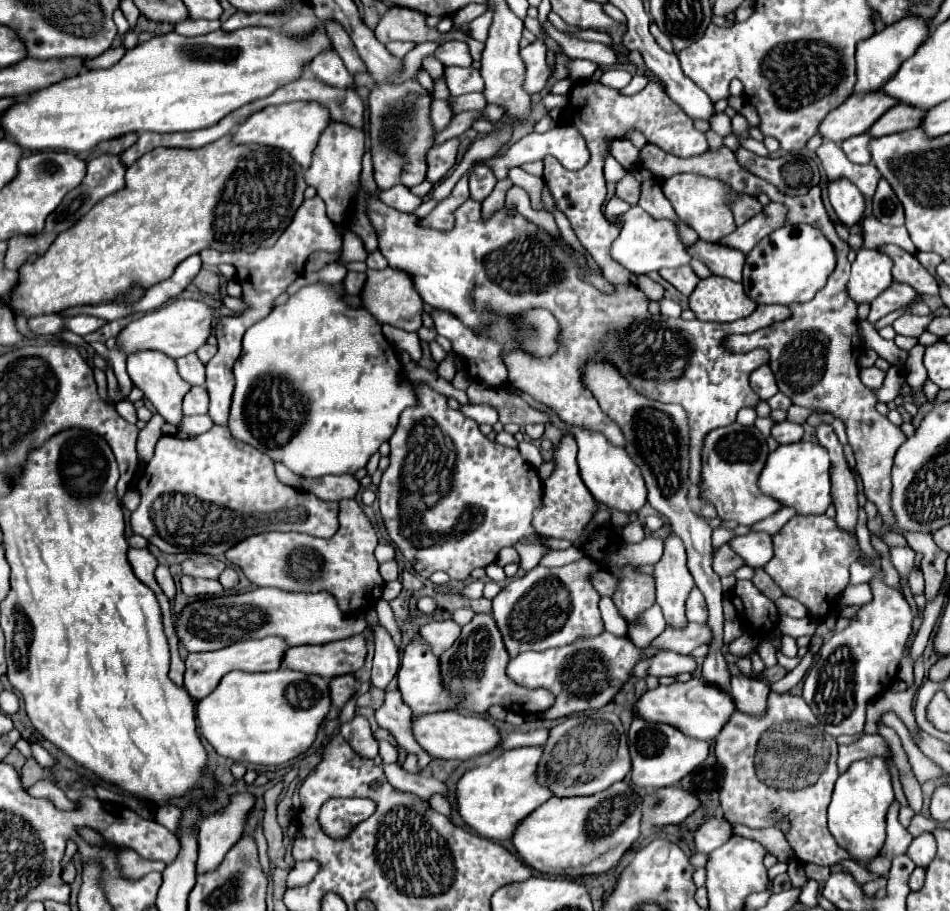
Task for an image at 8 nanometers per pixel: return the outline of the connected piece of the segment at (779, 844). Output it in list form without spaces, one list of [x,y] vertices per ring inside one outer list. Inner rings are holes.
[[[731,824],[731,828],[739,836],[763,842],[763,846],[767,848],[767,852],[776,856],[778,861],[790,863],[794,860],[793,851],[787,840],[785,840],[785,834],[779,832],[777,828],[757,830],[757,828],[749,828],[749,826],[743,826],[743,824]]]

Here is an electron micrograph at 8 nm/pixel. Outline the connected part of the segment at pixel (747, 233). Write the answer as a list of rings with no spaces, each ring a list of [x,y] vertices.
[[[769,202],[759,214],[755,214],[755,218],[747,220],[743,226],[739,226],[735,232],[731,232],[727,238],[721,238],[719,242],[737,248],[743,254],[749,254],[759,240],[787,222],[787,210],[789,208],[781,202]]]

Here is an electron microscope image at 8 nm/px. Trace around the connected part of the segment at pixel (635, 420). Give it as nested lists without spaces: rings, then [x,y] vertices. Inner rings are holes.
[[[593,364],[583,368],[583,380],[587,382],[587,388],[595,394],[599,400],[601,410],[621,428],[625,436],[625,452],[629,458],[639,466],[643,480],[647,482],[647,502],[663,516],[667,518],[669,526],[675,530],[675,534],[683,540],[687,548],[687,568],[695,580],[695,586],[703,592],[707,602],[709,620],[707,626],[711,630],[711,642],[709,652],[705,656],[701,678],[707,684],[717,686],[725,694],[731,694],[731,672],[727,668],[727,662],[723,658],[723,608],[721,608],[721,582],[715,570],[711,570],[711,528],[707,522],[697,516],[689,504],[687,504],[687,470],[689,470],[689,436],[687,436],[687,416],[681,406],[675,404],[663,404],[649,400],[645,396],[635,394],[635,390],[627,384],[627,380],[609,364]]]

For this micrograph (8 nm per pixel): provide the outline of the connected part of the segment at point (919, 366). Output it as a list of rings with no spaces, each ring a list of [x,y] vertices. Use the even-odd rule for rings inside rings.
[[[915,344],[911,350],[909,350],[909,358],[905,362],[905,368],[907,368],[907,384],[915,390],[913,398],[923,404],[925,402],[925,394],[923,394],[923,384],[927,380],[927,370],[923,366],[923,352],[925,352],[925,346],[923,344]]]

